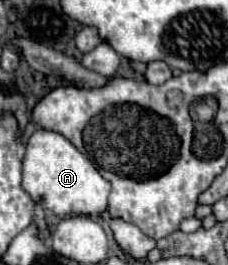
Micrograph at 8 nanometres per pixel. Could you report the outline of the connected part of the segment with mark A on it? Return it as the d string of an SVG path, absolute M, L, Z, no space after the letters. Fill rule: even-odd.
M35 130L27 140L23 158L23 190L45 210L55 216L85 214L97 218L107 210L111 184L97 172L97 168L59 132Z

